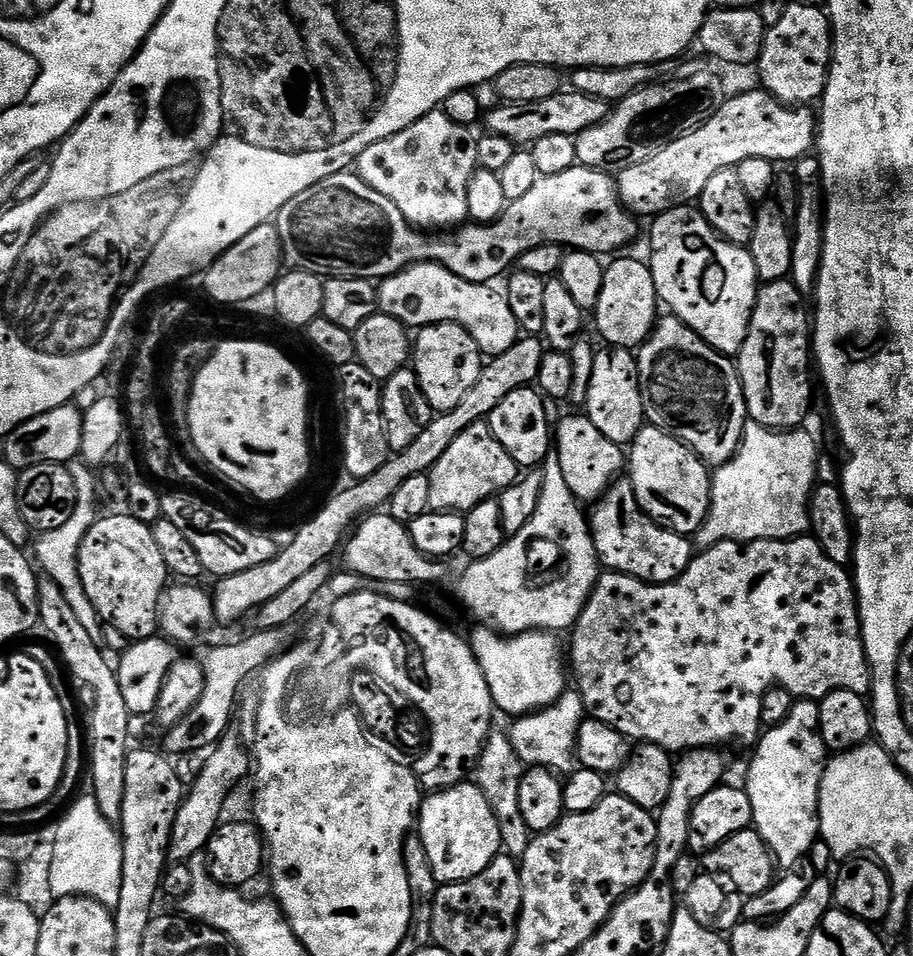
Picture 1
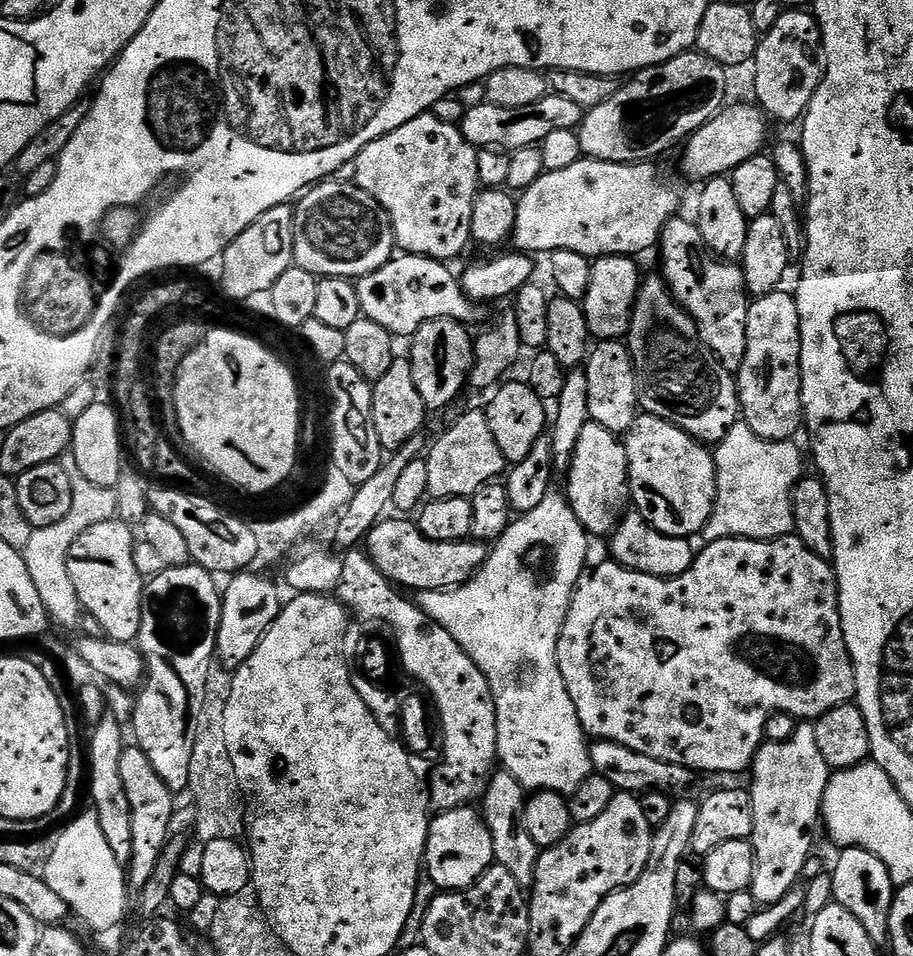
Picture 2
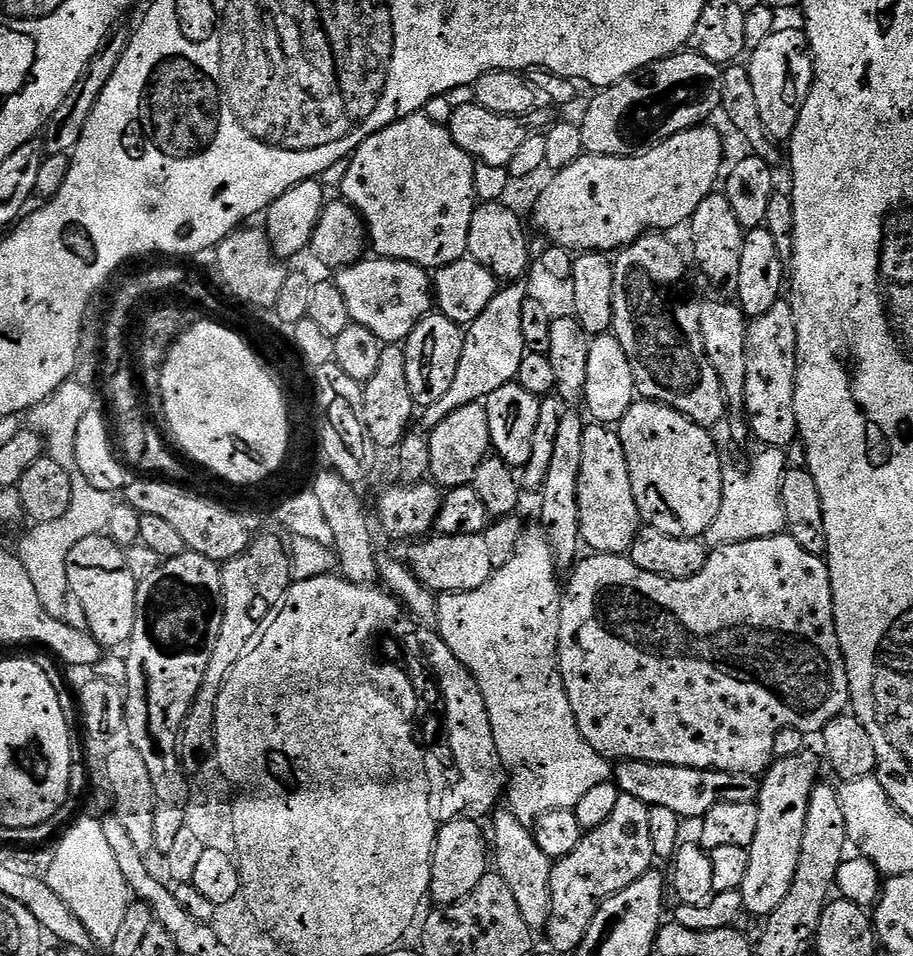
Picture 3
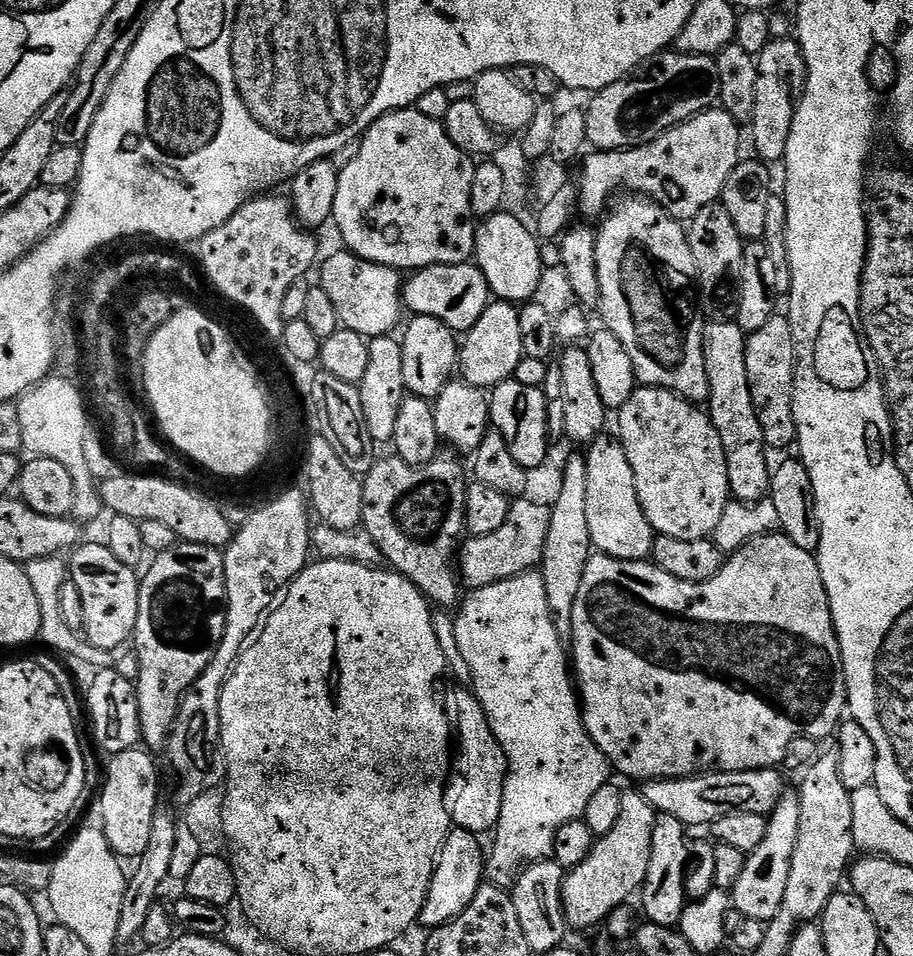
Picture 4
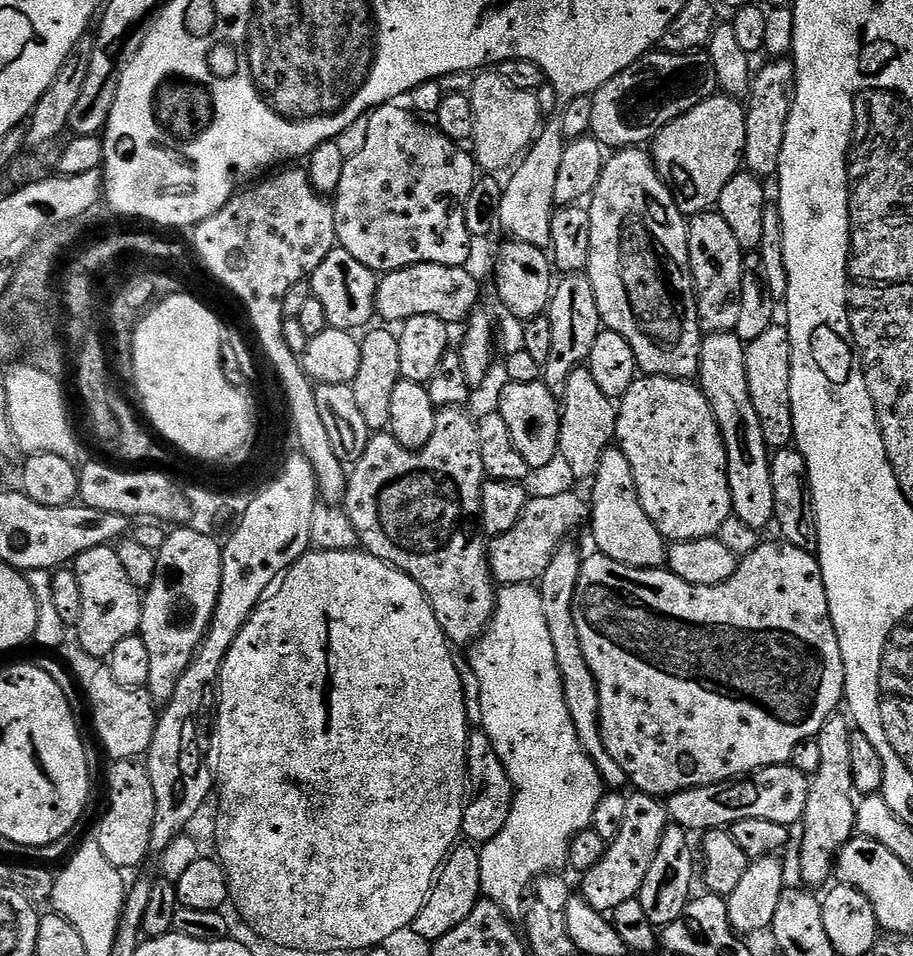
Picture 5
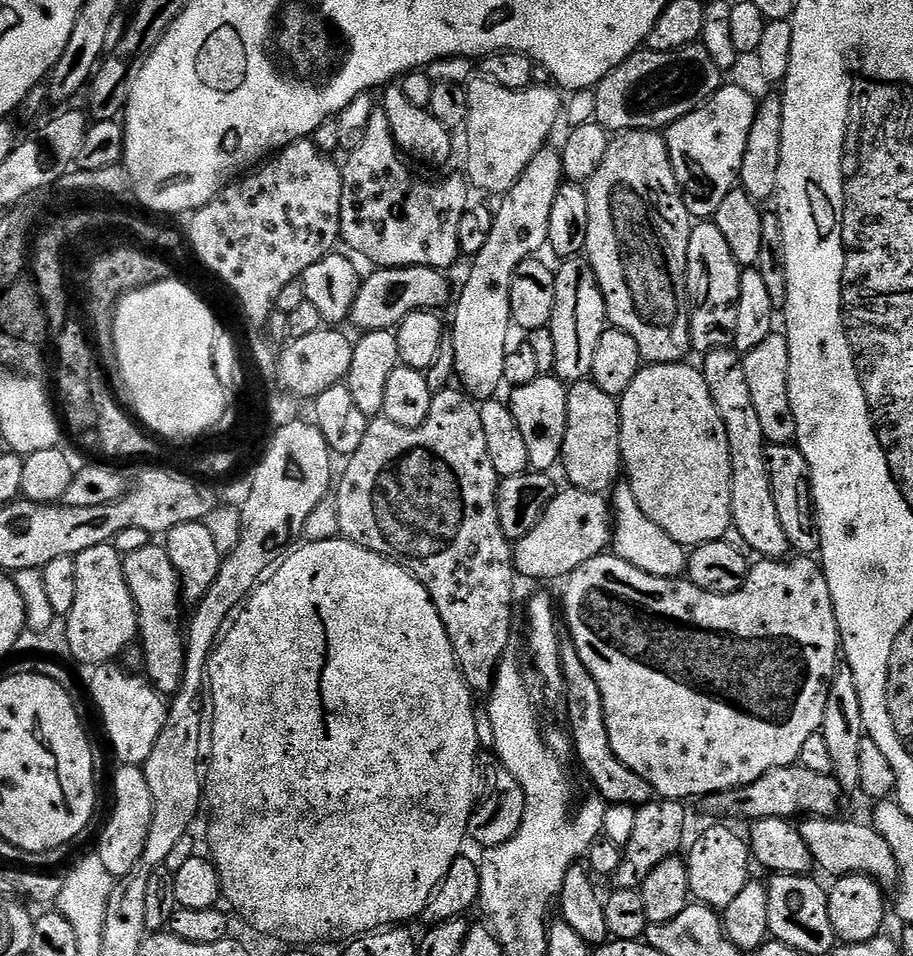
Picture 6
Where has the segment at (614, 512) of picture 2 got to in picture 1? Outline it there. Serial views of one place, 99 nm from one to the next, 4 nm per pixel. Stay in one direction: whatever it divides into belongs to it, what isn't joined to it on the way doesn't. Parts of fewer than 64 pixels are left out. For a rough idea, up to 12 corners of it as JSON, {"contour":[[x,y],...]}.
{"contour":[[586,414],[555,425],[554,455],[581,502],[626,468]]}

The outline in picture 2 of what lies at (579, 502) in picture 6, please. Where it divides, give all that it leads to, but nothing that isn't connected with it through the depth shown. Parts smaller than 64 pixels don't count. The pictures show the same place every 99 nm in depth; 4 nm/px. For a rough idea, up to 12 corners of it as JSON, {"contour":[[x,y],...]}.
{"contour":[[408,518],[368,532],[373,566],[401,589],[456,588],[489,549],[434,542]]}

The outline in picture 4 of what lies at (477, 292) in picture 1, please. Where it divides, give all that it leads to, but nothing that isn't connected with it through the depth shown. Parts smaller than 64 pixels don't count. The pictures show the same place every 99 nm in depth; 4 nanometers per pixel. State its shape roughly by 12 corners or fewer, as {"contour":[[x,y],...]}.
{"contour":[[334,253],[318,284],[341,325],[365,338],[395,333],[401,273]]}

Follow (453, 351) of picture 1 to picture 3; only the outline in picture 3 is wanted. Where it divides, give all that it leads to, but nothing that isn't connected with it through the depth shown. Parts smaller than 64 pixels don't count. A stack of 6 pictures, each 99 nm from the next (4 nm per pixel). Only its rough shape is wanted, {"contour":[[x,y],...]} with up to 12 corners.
{"contour":[[429,314],[403,341],[417,405],[445,397],[465,329]]}

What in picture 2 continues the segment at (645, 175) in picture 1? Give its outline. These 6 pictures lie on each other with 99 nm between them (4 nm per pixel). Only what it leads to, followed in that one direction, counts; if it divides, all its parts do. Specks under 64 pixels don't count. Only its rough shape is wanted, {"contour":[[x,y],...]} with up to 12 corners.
{"contour":[[721,108],[688,137],[684,172],[707,182],[765,151],[769,121]]}

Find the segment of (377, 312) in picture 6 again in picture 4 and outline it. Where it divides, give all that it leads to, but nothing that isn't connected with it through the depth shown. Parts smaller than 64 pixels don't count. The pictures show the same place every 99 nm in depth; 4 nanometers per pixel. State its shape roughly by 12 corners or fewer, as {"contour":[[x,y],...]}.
{"contour":[[475,263],[435,264],[404,284],[409,313],[467,334],[490,303]]}

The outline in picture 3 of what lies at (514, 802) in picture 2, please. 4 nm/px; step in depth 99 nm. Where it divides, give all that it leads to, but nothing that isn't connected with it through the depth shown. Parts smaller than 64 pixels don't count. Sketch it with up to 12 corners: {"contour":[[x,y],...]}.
{"contour":[[515,811],[490,820],[494,868],[528,929],[552,913],[554,862]]}

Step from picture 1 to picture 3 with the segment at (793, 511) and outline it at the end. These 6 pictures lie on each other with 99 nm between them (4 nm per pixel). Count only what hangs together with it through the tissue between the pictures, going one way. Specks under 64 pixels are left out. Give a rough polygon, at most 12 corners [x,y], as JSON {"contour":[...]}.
{"contour":[[785,453],[725,467],[709,549],[785,531]]}

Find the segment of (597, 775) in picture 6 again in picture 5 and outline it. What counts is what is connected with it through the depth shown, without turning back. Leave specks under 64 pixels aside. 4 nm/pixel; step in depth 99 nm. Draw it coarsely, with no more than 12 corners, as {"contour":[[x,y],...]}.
{"contour":[[561,544],[538,581],[570,722],[604,785],[628,776],[601,738],[574,594],[585,557]]}

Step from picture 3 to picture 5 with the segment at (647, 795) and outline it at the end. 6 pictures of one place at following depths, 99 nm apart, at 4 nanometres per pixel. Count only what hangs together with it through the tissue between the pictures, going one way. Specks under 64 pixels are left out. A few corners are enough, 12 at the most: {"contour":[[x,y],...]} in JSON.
{"contour":[[775,764],[667,797],[689,834],[799,825],[809,777]]}

